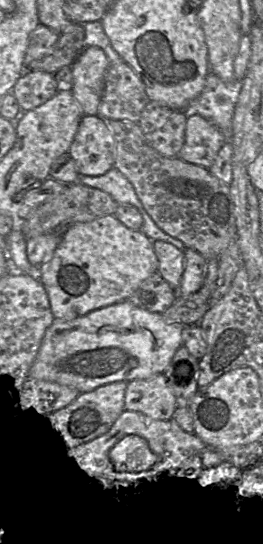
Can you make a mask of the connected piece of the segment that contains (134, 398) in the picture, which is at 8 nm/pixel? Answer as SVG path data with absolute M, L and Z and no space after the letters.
M164 373L127 382L125 410L140 412L154 420L170 420L177 409L175 394Z

